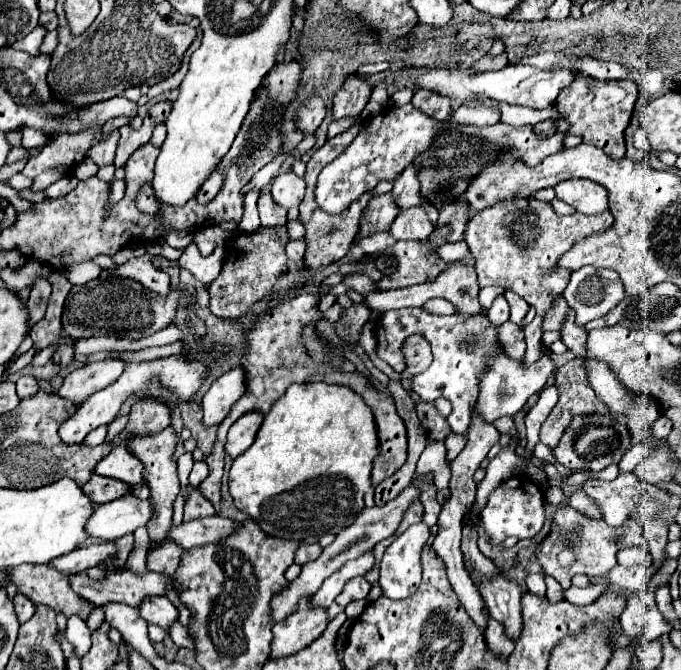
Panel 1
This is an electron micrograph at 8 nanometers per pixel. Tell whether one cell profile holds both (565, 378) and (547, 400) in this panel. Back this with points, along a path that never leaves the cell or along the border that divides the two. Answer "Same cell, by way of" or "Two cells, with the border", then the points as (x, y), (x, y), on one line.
Two cells, with the border (539, 442), (541, 427), (552, 412), (552, 409), (556, 406), (559, 397), (558, 390), (551, 382)

